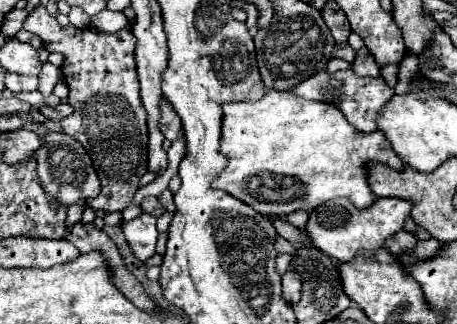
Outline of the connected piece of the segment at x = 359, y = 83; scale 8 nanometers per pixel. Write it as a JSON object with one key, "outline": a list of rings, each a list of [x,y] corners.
{"outline":[[[340,70],[340,72],[318,72],[314,78],[308,78],[306,82],[300,82],[290,90],[292,94],[306,98],[306,100],[322,100],[338,106],[346,120],[358,130],[358,132],[374,132],[376,130],[376,118],[378,110],[394,96],[394,90],[384,82],[384,78],[370,78],[370,76],[356,76],[352,70]]]}

